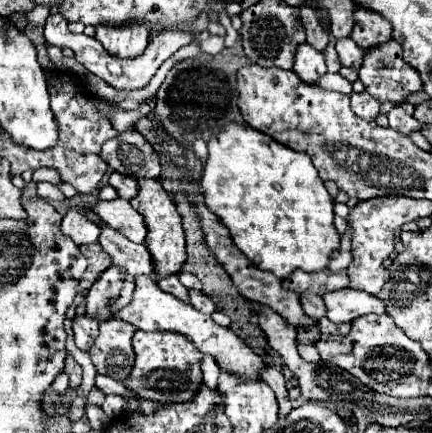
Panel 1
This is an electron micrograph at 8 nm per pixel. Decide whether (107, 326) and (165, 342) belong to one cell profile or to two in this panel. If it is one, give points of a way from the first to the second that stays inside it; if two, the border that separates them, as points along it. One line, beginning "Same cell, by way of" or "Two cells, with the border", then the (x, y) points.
Two cells, with the border (124, 383), (125, 380), (129, 380), (130, 373), (132, 372), (132, 369), (135, 365), (133, 336), (135, 335), (135, 332), (137, 330)

